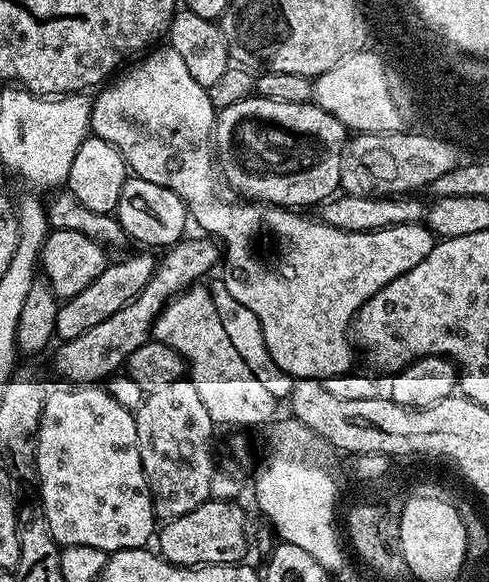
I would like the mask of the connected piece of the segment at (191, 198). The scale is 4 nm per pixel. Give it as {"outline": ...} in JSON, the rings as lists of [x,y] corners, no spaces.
{"outline":[[[169,48],[158,49],[151,49],[138,60],[143,62],[135,61],[135,66],[127,74],[119,73],[113,81],[97,91],[98,98],[96,94],[90,107],[93,137],[108,140],[108,144],[115,146],[124,156],[133,177],[152,180],[152,184],[160,184],[179,194],[182,201],[188,204],[189,217],[198,221],[202,229],[199,231],[221,243],[224,247],[224,264],[226,260],[224,279],[228,291],[245,308],[256,314],[263,328],[268,352],[284,373],[294,380],[323,380],[351,373],[353,366],[350,365],[354,362],[354,354],[356,358],[356,350],[348,335],[352,330],[354,315],[368,299],[380,292],[380,288],[384,288],[384,284],[416,268],[416,264],[420,264],[420,260],[432,252],[435,235],[430,233],[429,226],[419,223],[400,223],[399,226],[382,227],[374,231],[342,231],[317,217],[309,218],[306,215],[309,213],[294,208],[239,200],[228,192],[216,169],[212,150],[210,154],[216,111],[209,89],[192,80],[192,72],[188,72],[184,59],[177,52]]]}

